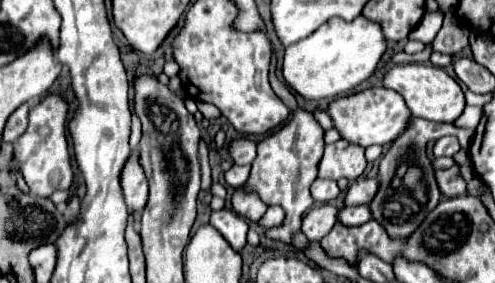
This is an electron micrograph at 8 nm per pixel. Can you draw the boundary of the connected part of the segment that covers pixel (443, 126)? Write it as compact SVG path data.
M413 117L411 127L399 139L395 139L391 143L389 151L381 157L381 163L379 163L381 187L375 195L375 199L369 203L369 207L371 207L373 219L379 221L391 237L409 237L421 225L421 221L437 207L441 193L435 183L431 163L427 161L425 145L429 139L435 141L445 135L457 137L461 149L469 149L475 131L455 127L453 123L431 123L431 121Z

